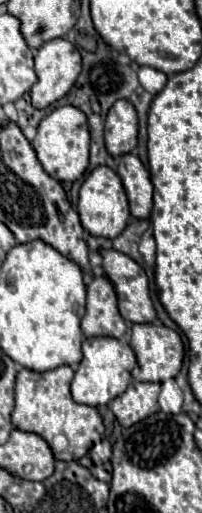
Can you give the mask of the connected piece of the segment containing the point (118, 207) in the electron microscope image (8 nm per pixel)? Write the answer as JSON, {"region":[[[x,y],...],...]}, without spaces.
{"region":[[[97,166],[83,182],[81,190],[79,190],[79,204],[77,204],[77,212],[81,218],[83,228],[93,234],[93,236],[103,236],[103,238],[117,238],[129,220],[129,202],[127,202],[127,194],[123,190],[121,178],[115,170],[111,170],[109,166]]]}

